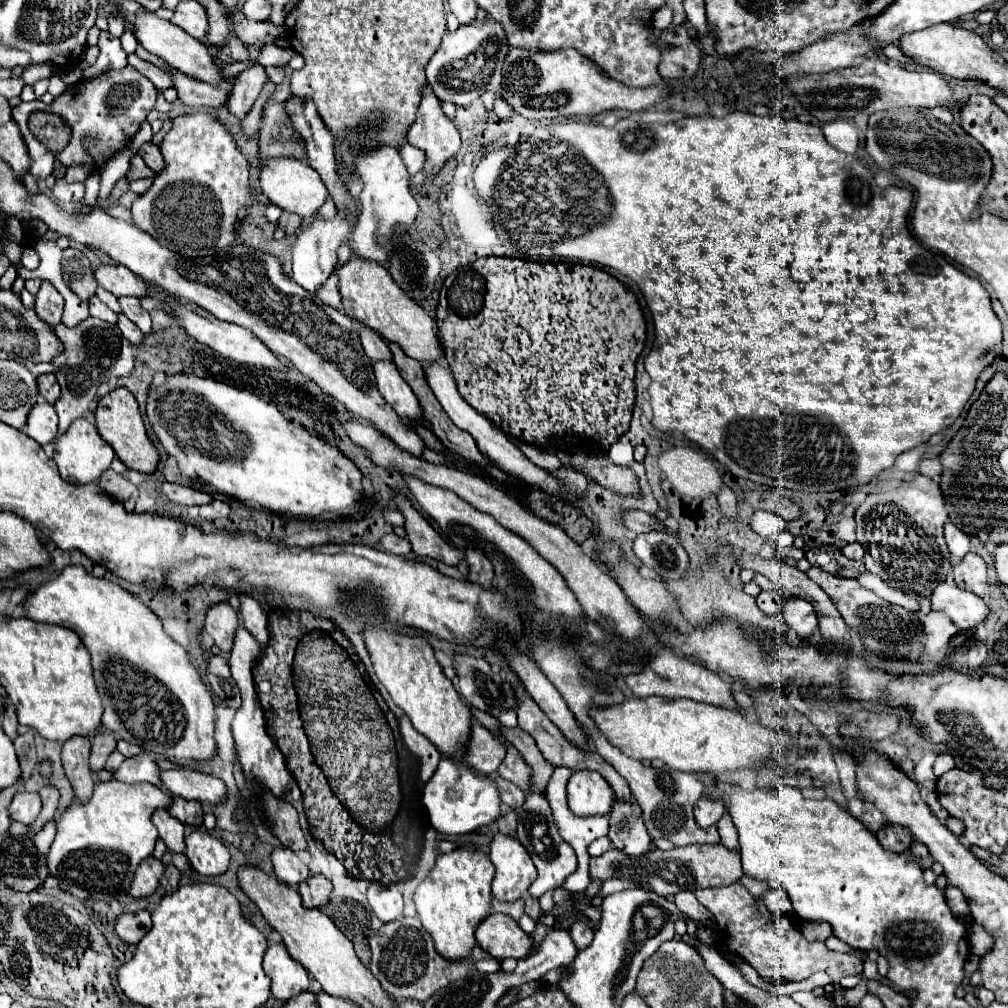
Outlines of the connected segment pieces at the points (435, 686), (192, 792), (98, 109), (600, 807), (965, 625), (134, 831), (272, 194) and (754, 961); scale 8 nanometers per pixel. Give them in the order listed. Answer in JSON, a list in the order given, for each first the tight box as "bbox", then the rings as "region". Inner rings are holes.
[{"bbox":[364,629,472,761],"region":[[[366,629],[364,643],[370,651],[378,679],[388,689],[394,703],[408,715],[412,725],[426,735],[438,747],[438,751],[442,751],[442,755],[456,761],[462,759],[470,739],[472,711],[458,695],[452,681],[442,673],[426,639],[388,633],[384,629]]]},{"bbox":[160,769,226,805],"region":[[[192,769],[160,771],[160,781],[172,795],[184,799],[196,799],[204,805],[216,805],[226,795],[226,787],[222,779]]]},{"bbox":[12,65,158,179],"region":[[[132,65],[120,71],[106,71],[98,79],[88,79],[88,81],[78,81],[58,97],[50,105],[44,105],[42,101],[34,99],[28,103],[20,103],[12,107],[12,119],[18,123],[18,129],[22,131],[24,143],[28,147],[30,155],[30,167],[32,175],[36,179],[46,179],[52,173],[52,161],[58,159],[64,167],[70,165],[80,165],[86,167],[90,173],[96,173],[104,167],[104,163],[132,141],[136,131],[140,129],[140,123],[146,119],[148,111],[154,107],[158,99],[158,89],[142,75],[138,73]],[[32,111],[48,111],[60,115],[66,123],[72,127],[72,139],[66,149],[62,149],[58,155],[48,151],[28,129],[28,117]],[[90,139],[90,147],[84,145],[84,141]]]},{"bbox":[568,771,614,815],"region":[[[574,771],[568,781],[568,805],[576,815],[606,815],[614,805],[614,791],[598,771]]]},{"bbox":[932,583,990,629],"region":[[[940,583],[932,597],[932,609],[944,611],[960,629],[972,629],[986,621],[990,609],[974,593],[958,589],[954,583]]]},{"bbox":[48,781,172,901],"region":[[[120,781],[96,783],[94,795],[92,795],[92,799],[90,799],[86,805],[74,801],[72,807],[68,807],[68,809],[62,813],[62,817],[56,819],[56,839],[54,839],[54,843],[52,843],[52,847],[50,847],[50,853],[48,853],[48,869],[50,869],[50,875],[60,881],[60,887],[62,887],[62,889],[68,889],[68,891],[70,891],[72,895],[76,895],[78,899],[116,901],[116,899],[124,897],[124,895],[128,893],[128,885],[130,885],[130,881],[132,881],[132,877],[134,877],[136,867],[140,865],[140,861],[144,861],[146,857],[152,855],[154,843],[156,843],[156,839],[158,839],[158,831],[156,831],[156,827],[154,827],[154,823],[152,823],[152,813],[154,813],[156,809],[168,809],[170,803],[172,803],[172,795],[168,795],[168,793],[166,793],[164,789],[160,789],[160,787],[154,787],[152,783],[138,783],[138,785],[126,785],[126,783],[120,783]]]},{"bbox":[260,159,330,217],"region":[[[270,159],[262,165],[260,173],[260,189],[270,199],[270,203],[278,205],[280,209],[288,213],[296,213],[300,217],[314,215],[330,197],[322,179],[318,179],[318,173],[306,163],[298,159]]]},{"bbox":[694,883,862,983],"region":[[[732,883],[730,887],[710,887],[694,891],[696,899],[714,915],[714,929],[718,939],[738,957],[748,961],[764,981],[788,983],[804,981],[816,971],[826,971],[834,981],[846,975],[862,975],[862,961],[848,953],[836,953],[826,949],[824,943],[808,941],[804,935],[780,915],[766,915],[766,907],[754,905],[754,897],[744,885]]]}]

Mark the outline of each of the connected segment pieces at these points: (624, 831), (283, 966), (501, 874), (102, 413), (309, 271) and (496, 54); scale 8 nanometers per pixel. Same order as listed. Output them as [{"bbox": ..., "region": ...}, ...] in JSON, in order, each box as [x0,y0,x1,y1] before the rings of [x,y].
[{"bbox":[610,803,652,857],"region":[[[616,803],[610,813],[612,845],[630,857],[646,855],[652,849],[652,839],[644,827],[642,809],[638,803]]]},{"bbox":[264,941,308,1001],"region":[[[282,941],[270,943],[264,955],[264,971],[272,981],[270,987],[276,999],[288,1001],[290,997],[308,989],[308,971],[288,955]]]},{"bbox":[488,833,536,901],"region":[[[496,833],[488,857],[496,869],[492,881],[492,895],[496,899],[516,901],[534,883],[536,867],[516,837]]]},{"bbox":[96,389,160,473],"region":[[[114,389],[106,397],[100,399],[98,409],[96,409],[96,427],[98,427],[100,435],[104,437],[104,441],[108,441],[114,447],[118,459],[128,469],[138,471],[138,473],[154,473],[156,471],[160,455],[146,435],[146,427],[144,427],[142,415],[138,411],[138,403],[128,389]]]},{"bbox":[292,213,354,293],"region":[[[336,213],[332,221],[314,221],[310,227],[302,229],[302,233],[296,235],[296,243],[292,249],[292,279],[306,291],[316,293],[334,271],[336,249],[340,243],[348,241],[352,229],[354,229],[354,221],[346,219],[346,215],[342,213]]]},{"bbox":[426,19,508,107],"region":[[[488,19],[486,23],[474,21],[468,27],[458,27],[458,31],[444,35],[440,49],[428,61],[426,65],[428,85],[432,87],[434,95],[440,101],[464,107],[474,99],[482,97],[486,91],[498,91],[502,83],[502,65],[506,53],[508,53],[508,43],[500,23]]]}]

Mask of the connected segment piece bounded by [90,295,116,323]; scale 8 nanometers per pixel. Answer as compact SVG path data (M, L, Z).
M96 295L90 299L90 315L102 319L102 321L110 321L110 323L116 323L116 313L110 311Z

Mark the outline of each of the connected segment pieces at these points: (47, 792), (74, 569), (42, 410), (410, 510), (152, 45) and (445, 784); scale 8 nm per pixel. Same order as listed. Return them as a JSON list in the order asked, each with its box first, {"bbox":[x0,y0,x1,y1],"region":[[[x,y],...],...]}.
[{"bbox":[40,785,60,819],"region":[[[46,785],[46,787],[40,789],[40,797],[42,797],[42,803],[44,803],[44,807],[42,807],[42,811],[40,811],[40,817],[42,817],[42,819],[54,817],[56,809],[58,809],[60,791],[58,791],[56,787],[52,787],[52,785]]]},{"bbox":[26,565,216,761],"region":[[[68,565],[56,579],[44,583],[28,595],[26,613],[32,621],[72,629],[88,647],[92,655],[94,679],[104,703],[102,725],[108,731],[126,737],[130,743],[144,745],[146,751],[154,751],[166,759],[206,761],[214,757],[216,703],[208,687],[202,683],[196,667],[188,661],[186,649],[164,631],[160,619],[138,597],[108,579],[94,579],[82,565]]]},{"bbox":[26,401,58,447],"region":[[[46,401],[36,403],[36,407],[28,415],[26,435],[44,447],[56,439],[56,433],[58,433],[58,415],[54,407]]]},{"bbox":[396,495,462,567],"region":[[[398,495],[396,505],[398,505],[400,513],[406,517],[406,535],[410,539],[412,551],[418,557],[430,557],[434,561],[440,561],[440,563],[446,563],[446,565],[452,565],[452,567],[456,567],[462,561],[462,553],[458,549],[450,547],[428,525],[428,521],[412,507],[412,503],[408,499]]]},{"bbox":[130,11,222,85],"region":[[[138,11],[132,19],[130,19],[130,31],[134,33],[136,41],[152,55],[158,55],[162,61],[166,61],[168,65],[176,67],[178,71],[182,71],[184,75],[190,75],[198,81],[206,81],[212,85],[218,85],[222,81],[218,67],[212,63],[212,57],[208,53],[208,47],[204,43],[200,43],[198,39],[194,39],[192,35],[188,35],[184,29],[176,27],[170,21],[164,21],[160,17],[156,17],[152,11]]]},{"bbox":[422,757,500,835],"region":[[[446,757],[440,759],[436,773],[424,785],[422,803],[428,809],[432,827],[442,835],[464,835],[500,817],[500,795],[494,779],[478,779],[466,765],[454,763]]]}]

